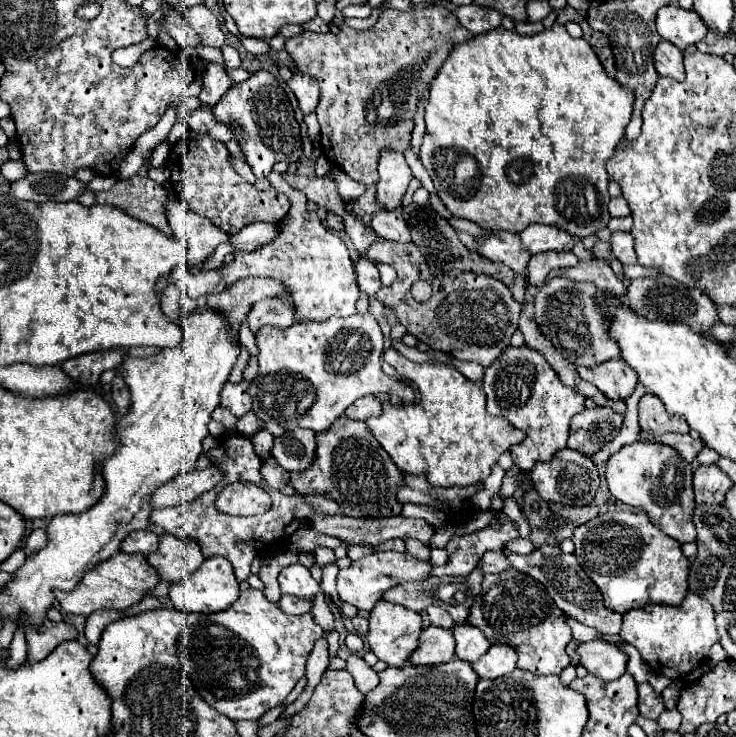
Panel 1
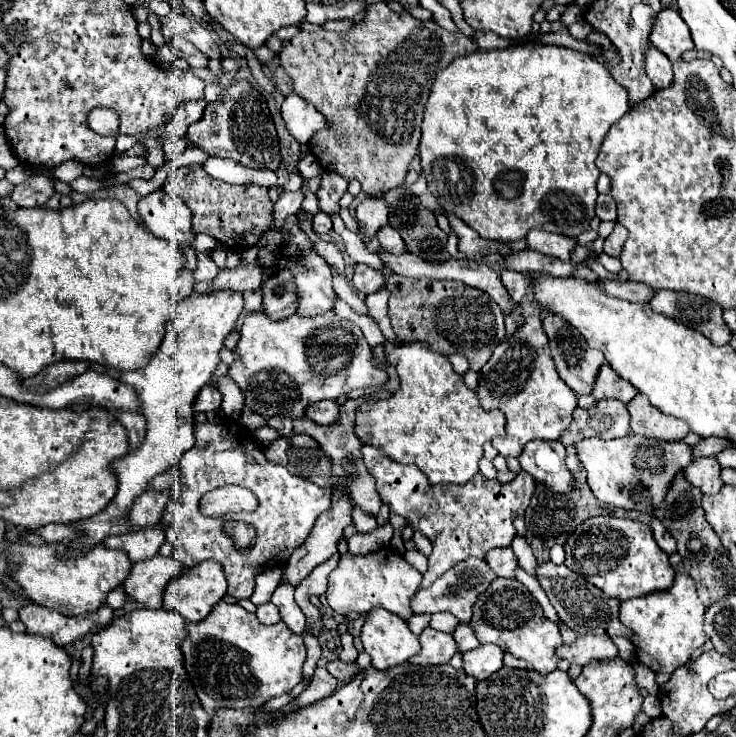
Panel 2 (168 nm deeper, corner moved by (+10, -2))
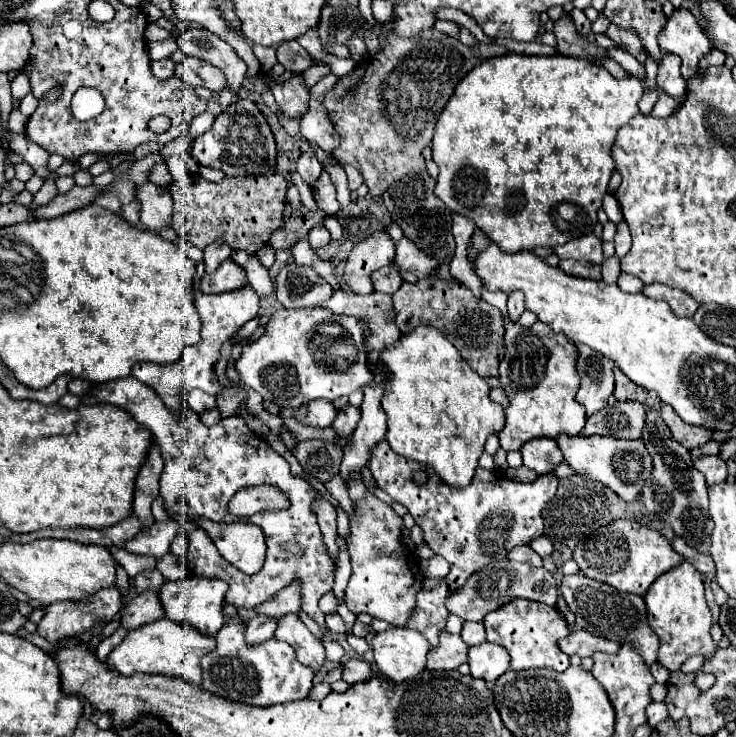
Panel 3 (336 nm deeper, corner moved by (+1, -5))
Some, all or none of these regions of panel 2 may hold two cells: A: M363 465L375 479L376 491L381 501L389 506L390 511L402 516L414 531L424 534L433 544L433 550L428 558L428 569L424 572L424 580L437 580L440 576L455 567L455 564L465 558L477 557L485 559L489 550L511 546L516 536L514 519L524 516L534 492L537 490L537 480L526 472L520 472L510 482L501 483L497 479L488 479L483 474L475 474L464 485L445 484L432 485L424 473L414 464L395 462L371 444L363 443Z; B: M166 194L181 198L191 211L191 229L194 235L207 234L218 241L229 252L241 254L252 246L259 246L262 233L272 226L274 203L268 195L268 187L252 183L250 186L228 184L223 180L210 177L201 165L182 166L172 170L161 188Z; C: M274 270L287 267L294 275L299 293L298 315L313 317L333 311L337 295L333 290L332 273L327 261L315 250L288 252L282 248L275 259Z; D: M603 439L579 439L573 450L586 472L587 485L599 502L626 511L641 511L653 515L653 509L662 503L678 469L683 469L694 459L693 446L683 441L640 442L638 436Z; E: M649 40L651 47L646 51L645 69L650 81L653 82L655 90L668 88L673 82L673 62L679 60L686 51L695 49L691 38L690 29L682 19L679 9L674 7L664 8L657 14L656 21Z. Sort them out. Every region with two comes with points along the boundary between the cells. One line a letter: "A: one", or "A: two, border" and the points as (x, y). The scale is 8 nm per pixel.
A: one
B: one
C: one
D: one
E: two, border (651, 45), (659, 49), (672, 63)

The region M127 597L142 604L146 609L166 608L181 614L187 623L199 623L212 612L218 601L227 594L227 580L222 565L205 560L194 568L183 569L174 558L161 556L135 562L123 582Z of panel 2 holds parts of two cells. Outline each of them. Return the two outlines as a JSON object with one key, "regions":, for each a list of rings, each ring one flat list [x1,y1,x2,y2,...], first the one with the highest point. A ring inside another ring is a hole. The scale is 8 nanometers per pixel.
{"regions":[[[161,556,135,562,123,582,127,597,142,604,146,609,163,607,164,589,168,582,183,574,183,567,174,558]],[[205,560,194,566,185,569,181,576,172,578,164,589,163,608,181,614,187,623,199,623,212,612,218,601,227,594,227,580,222,565,214,560]]]}

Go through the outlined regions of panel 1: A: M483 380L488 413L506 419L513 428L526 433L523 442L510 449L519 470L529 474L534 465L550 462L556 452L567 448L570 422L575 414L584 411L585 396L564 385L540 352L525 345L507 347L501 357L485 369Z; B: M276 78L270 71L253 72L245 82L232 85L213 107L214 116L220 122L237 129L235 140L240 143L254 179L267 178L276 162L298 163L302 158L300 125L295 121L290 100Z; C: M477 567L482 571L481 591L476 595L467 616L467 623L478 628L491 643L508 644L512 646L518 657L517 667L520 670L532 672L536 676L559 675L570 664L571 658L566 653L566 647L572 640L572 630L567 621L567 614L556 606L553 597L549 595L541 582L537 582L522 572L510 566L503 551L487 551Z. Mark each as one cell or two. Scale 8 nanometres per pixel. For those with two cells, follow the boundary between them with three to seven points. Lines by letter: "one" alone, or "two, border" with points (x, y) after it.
A: one
B: one
C: two, border (511, 567), (504, 568), (499, 572), (489, 572), (483, 575)

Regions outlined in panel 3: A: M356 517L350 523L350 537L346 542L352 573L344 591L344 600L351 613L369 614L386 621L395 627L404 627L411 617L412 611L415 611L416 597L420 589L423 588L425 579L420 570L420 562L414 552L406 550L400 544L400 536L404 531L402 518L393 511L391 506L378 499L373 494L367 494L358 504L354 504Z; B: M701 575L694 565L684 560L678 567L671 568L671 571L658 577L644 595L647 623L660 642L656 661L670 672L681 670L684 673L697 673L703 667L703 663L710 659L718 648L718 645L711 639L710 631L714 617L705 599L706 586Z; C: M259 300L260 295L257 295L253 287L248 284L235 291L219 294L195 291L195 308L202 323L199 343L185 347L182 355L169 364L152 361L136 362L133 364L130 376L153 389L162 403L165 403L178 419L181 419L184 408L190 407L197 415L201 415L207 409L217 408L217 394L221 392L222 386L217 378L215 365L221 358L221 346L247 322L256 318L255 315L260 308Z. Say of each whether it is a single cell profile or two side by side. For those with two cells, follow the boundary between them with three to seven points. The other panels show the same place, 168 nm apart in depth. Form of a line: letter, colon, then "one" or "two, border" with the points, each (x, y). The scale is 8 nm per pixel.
A: one
B: two, border (706, 659), (700, 654), (695, 654), (680, 669)
C: two, border (216, 396), (195, 388), (187, 395), (187, 404), (189, 406)

